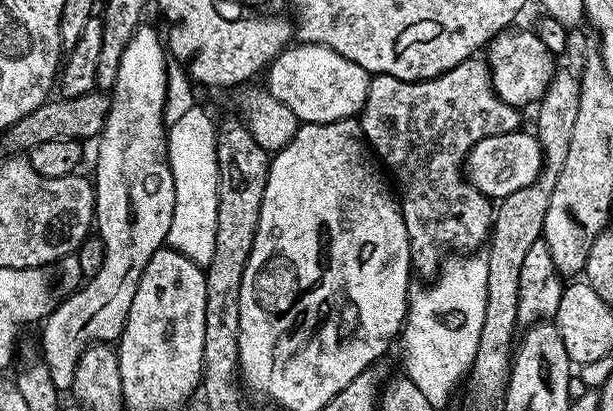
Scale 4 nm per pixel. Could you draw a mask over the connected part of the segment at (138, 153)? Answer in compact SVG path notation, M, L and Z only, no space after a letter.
M142 26L135 30L131 42L127 42L127 50L123 50L123 58L119 62L119 78L115 78L115 86L111 90L109 101L109 113L105 119L105 128L102 130L97 144L97 176L93 180L93 188L97 191L97 215L95 217L95 232L103 242L105 257L103 266L98 272L88 277L77 291L66 295L64 299L56 305L56 308L49 316L45 317L40 325L41 329L41 356L45 368L51 374L51 382L59 392L67 392L72 389L75 378L75 366L79 358L84 354L90 345L95 343L112 343L120 339L122 330L125 329L127 314L131 310L131 302L135 298L135 290L139 290L139 278L143 278L143 270L147 270L147 262L151 262L151 254L160 250L169 239L171 230L171 218L175 214L175 182L169 169L169 142L167 139L167 119L165 120L165 99L169 96L169 68L165 65L167 61L167 48L163 43L163 36L153 28Z

